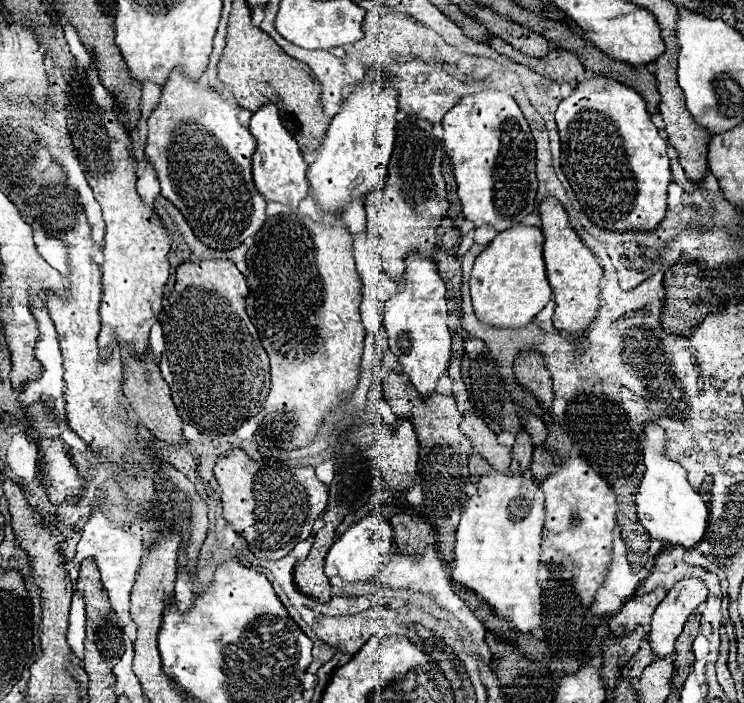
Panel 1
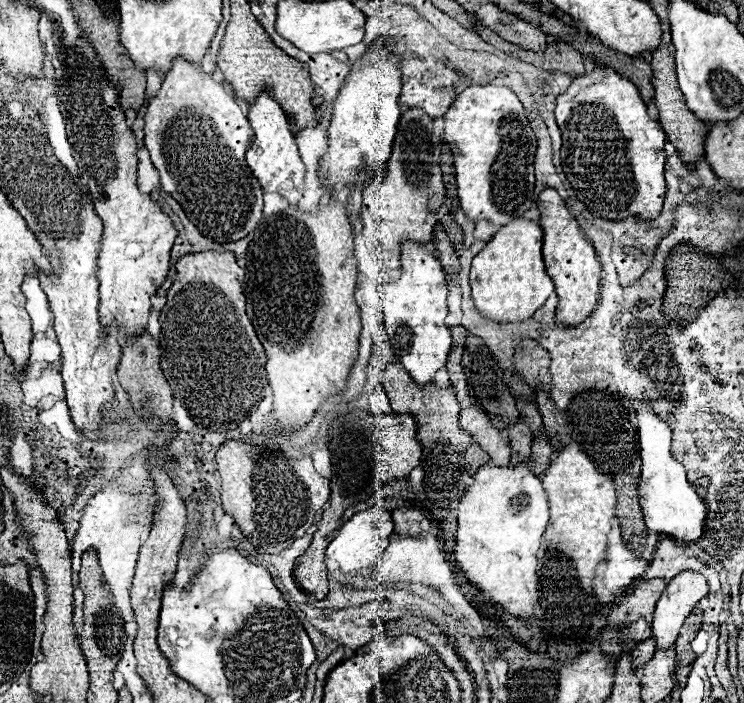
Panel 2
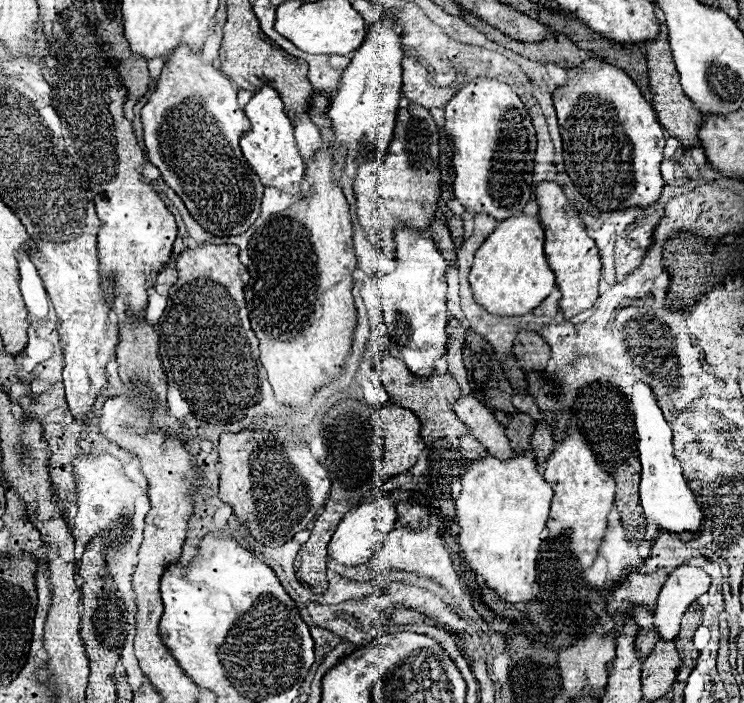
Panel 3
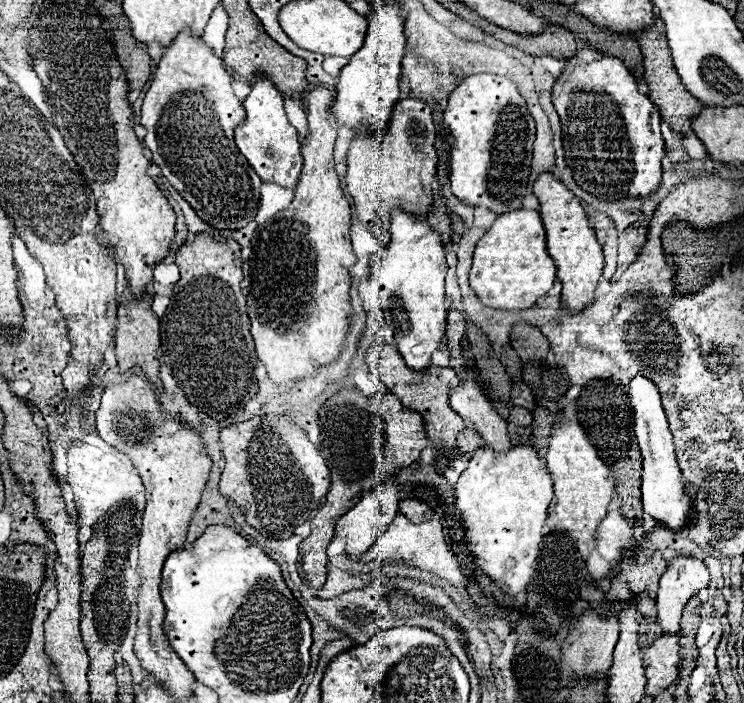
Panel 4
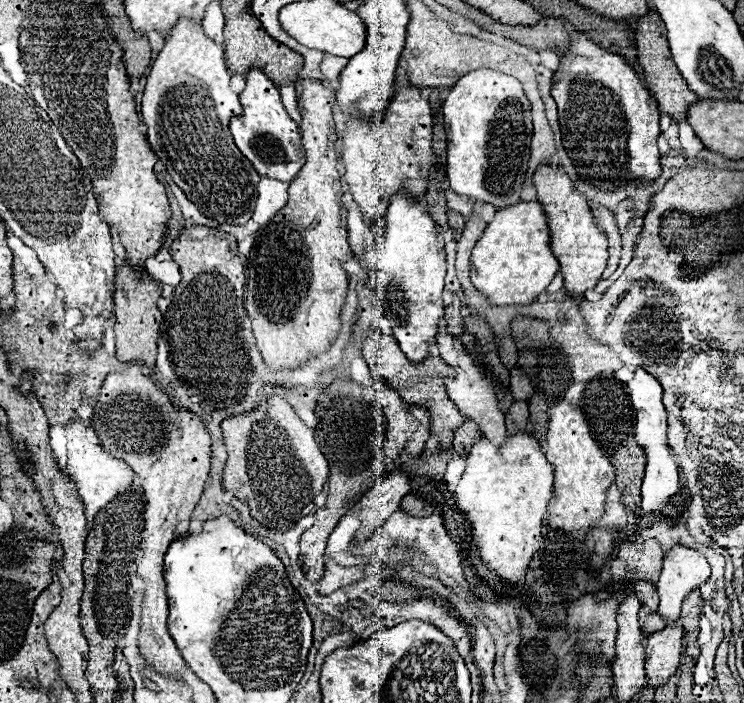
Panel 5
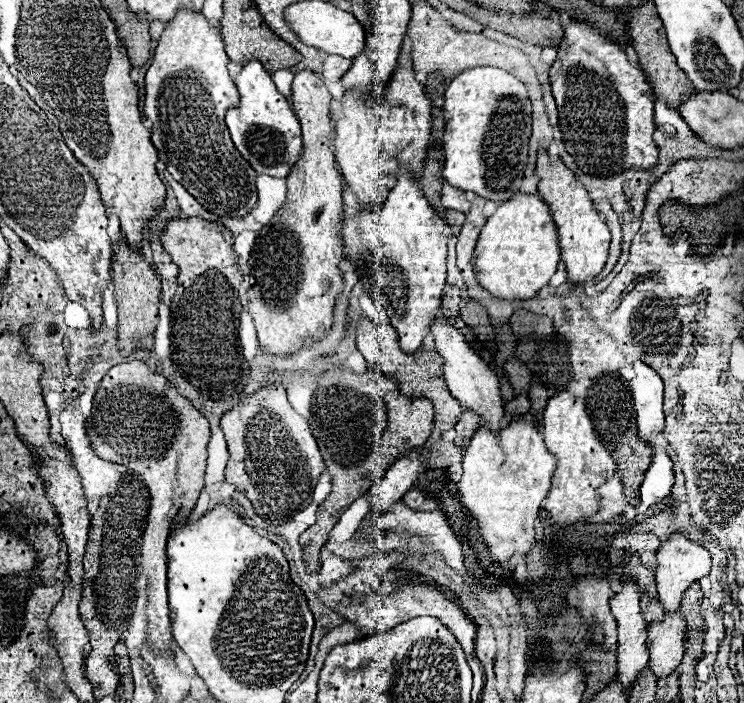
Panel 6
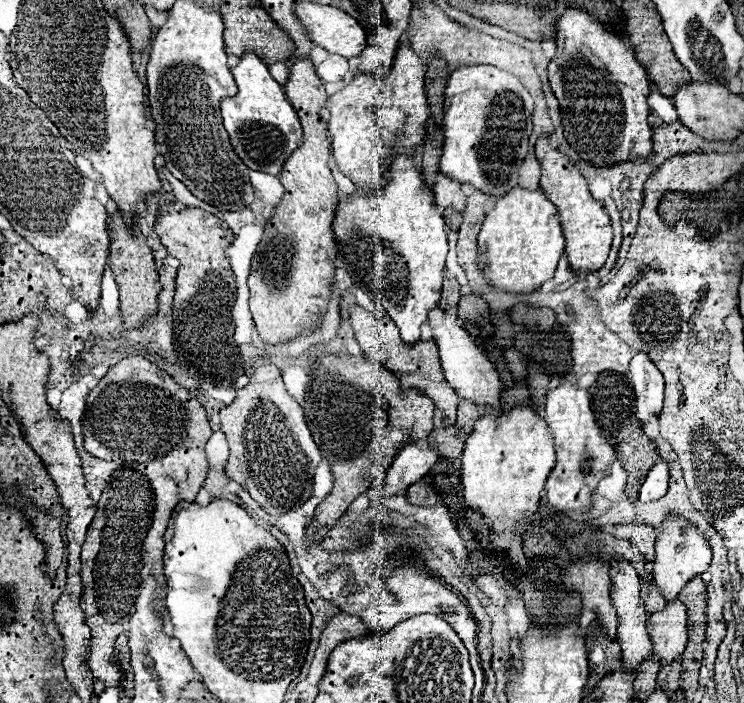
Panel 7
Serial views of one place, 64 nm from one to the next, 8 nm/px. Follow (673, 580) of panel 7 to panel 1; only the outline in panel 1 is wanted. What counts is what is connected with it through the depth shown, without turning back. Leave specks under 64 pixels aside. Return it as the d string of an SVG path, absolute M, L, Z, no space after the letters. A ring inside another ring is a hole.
M700 578L678 580L668 590L668 594L658 604L652 616L652 630L648 642L652 646L654 658L674 652L674 642L682 634L682 626L686 618L694 612L698 604L706 600L706 596L708 590Z

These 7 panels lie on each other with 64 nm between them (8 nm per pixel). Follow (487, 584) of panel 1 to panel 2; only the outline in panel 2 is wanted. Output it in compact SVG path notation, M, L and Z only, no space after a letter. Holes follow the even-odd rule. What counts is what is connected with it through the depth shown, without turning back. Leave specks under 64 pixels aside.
M492 460L476 470L472 484L466 488L464 498L458 506L458 530L456 530L456 558L460 560L460 570L472 580L490 600L498 602L506 612L516 614L522 620L534 616L534 606L538 604L538 548L542 532L546 530L548 512L548 492L544 490L540 478L526 466L506 466L500 468Z

